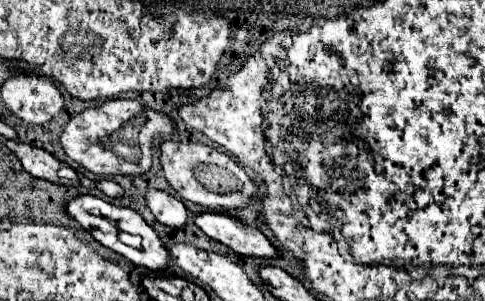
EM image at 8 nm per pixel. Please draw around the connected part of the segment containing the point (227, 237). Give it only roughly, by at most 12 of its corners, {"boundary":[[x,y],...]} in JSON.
{"boundary":[[202,212],[194,224],[242,256],[274,258],[258,230],[222,212]]}

